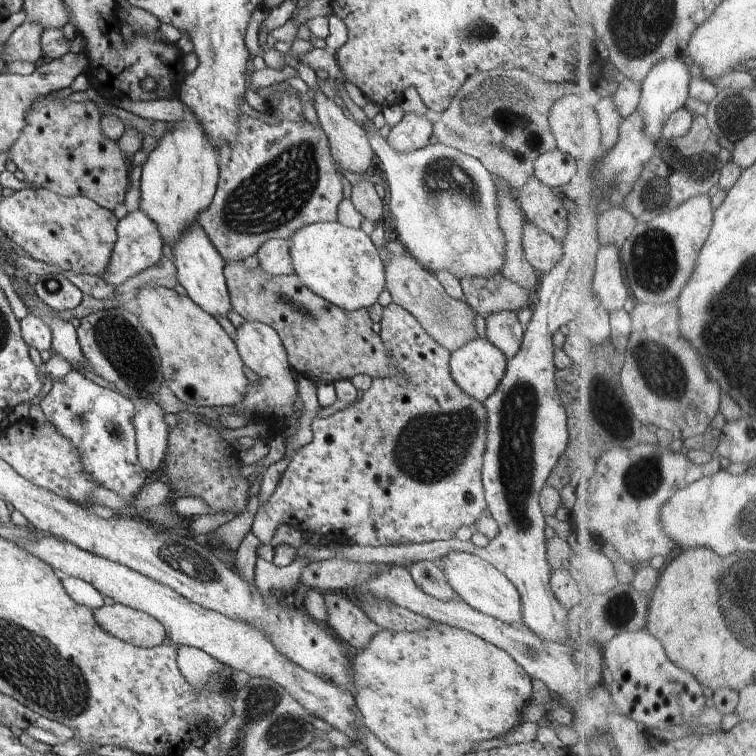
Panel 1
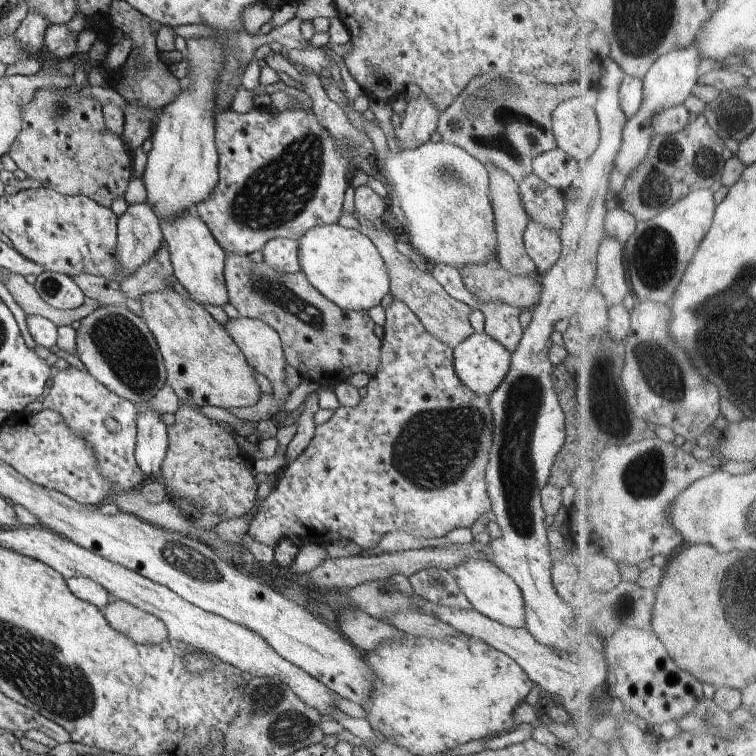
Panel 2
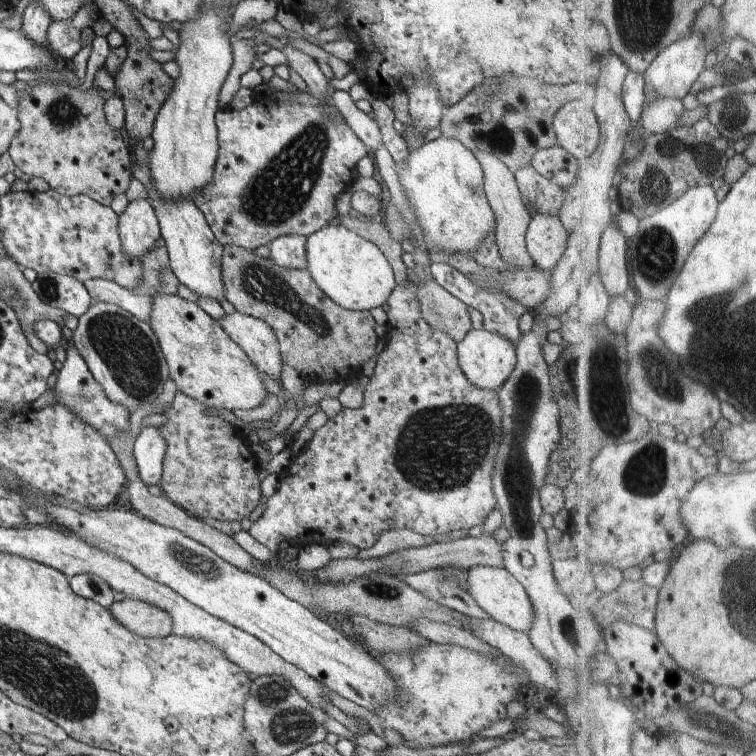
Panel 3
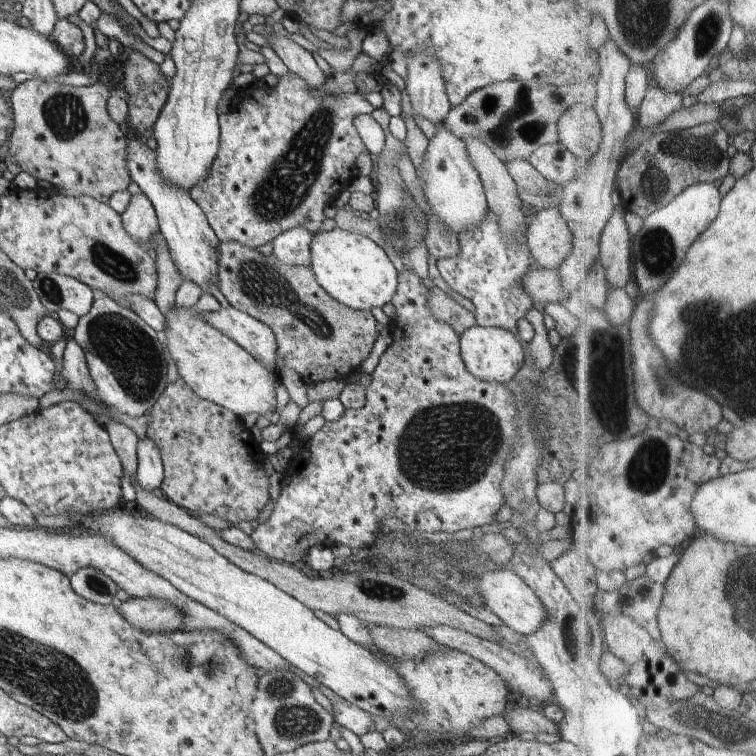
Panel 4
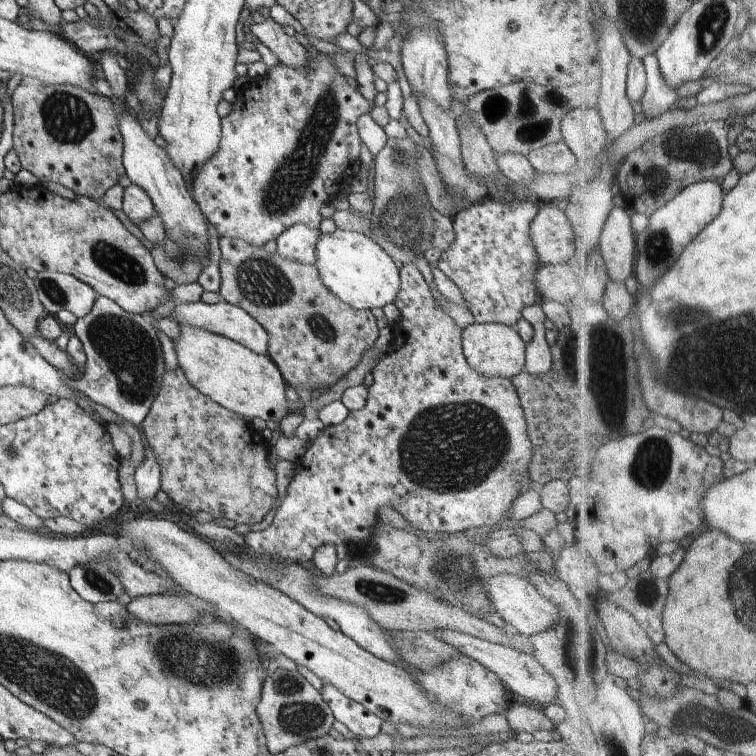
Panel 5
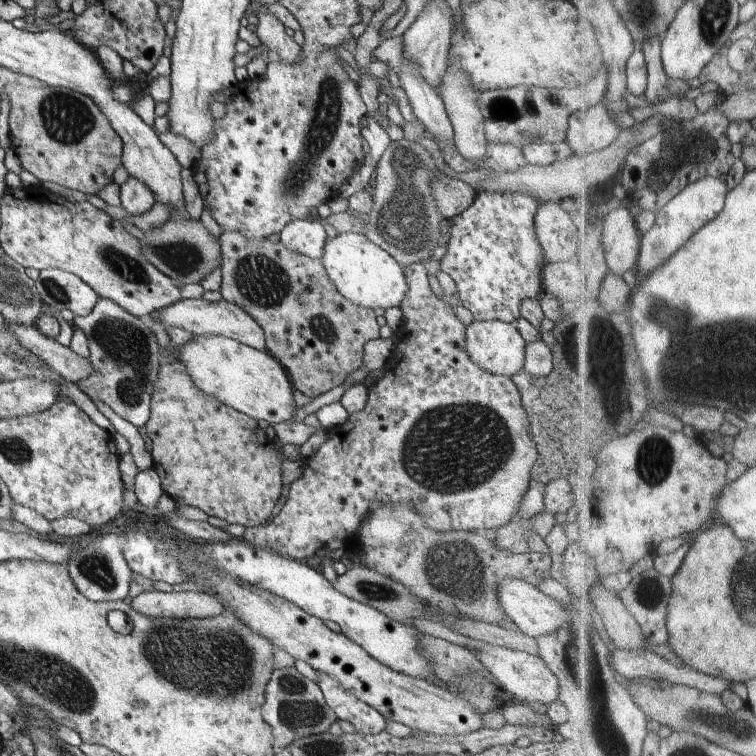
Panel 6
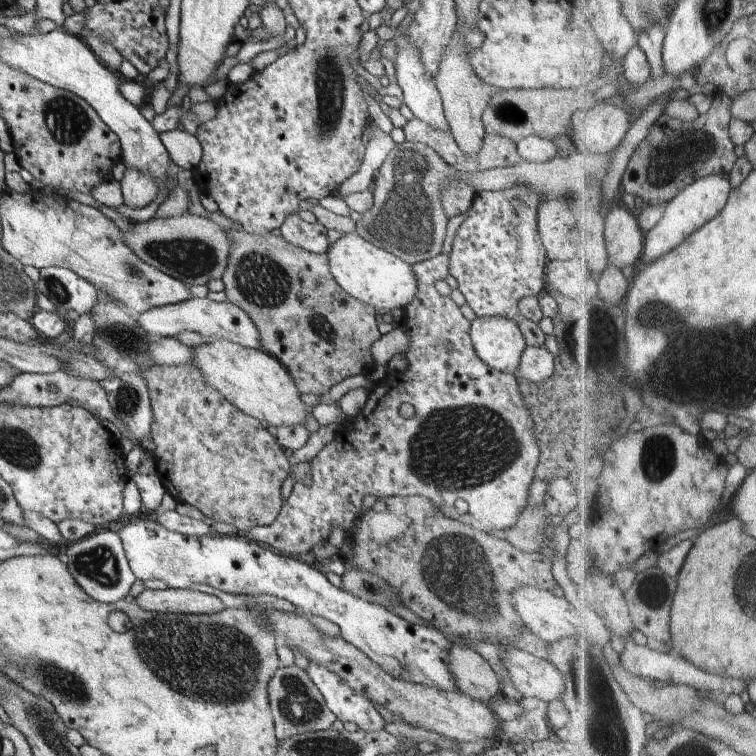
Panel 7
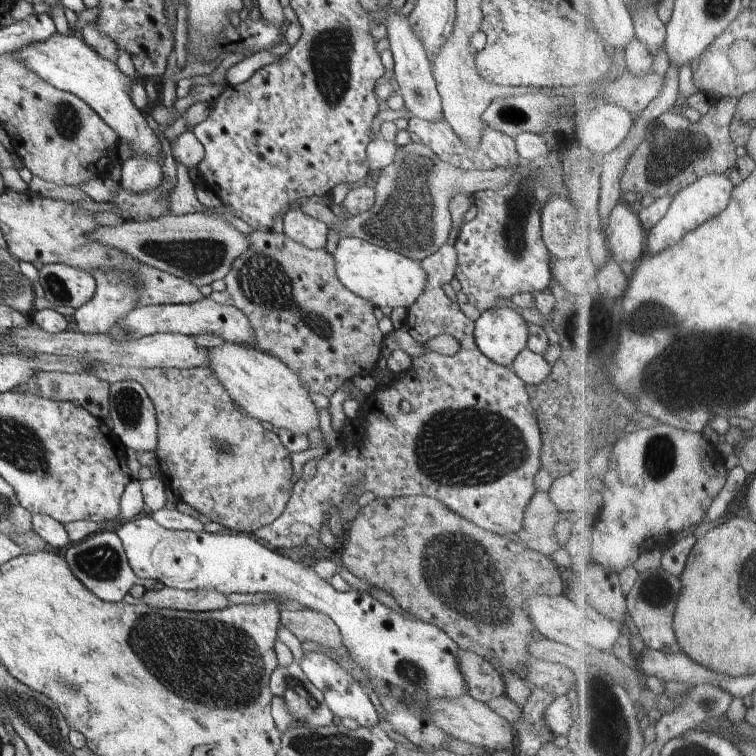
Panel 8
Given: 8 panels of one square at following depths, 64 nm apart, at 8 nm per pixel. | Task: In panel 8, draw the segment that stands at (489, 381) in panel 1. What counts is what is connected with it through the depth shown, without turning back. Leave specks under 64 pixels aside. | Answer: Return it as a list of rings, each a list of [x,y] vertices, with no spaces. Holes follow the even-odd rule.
[[[492,308],[475,320],[473,335],[476,346],[486,358],[512,367],[514,359],[527,347],[531,327],[519,308]]]

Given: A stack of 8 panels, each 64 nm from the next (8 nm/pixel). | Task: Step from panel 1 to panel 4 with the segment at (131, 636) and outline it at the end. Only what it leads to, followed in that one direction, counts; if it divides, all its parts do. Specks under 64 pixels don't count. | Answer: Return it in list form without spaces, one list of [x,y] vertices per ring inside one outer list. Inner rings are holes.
[[[131,598],[117,602],[117,609],[126,621],[144,633],[173,633],[184,620],[177,608],[158,599]]]

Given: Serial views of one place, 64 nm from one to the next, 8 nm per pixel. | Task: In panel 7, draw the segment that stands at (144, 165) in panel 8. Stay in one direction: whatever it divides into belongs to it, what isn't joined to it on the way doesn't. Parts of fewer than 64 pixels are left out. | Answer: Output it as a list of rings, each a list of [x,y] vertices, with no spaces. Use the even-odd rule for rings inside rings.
[[[128,169],[121,181],[123,203],[130,208],[144,208],[156,200],[159,192],[154,179],[147,173]]]

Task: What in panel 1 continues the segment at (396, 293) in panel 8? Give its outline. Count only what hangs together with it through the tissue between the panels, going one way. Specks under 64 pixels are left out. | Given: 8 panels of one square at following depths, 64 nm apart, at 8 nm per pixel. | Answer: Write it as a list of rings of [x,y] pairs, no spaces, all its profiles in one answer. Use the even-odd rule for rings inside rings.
[[[320,221],[300,227],[287,239],[293,270],[306,288],[345,311],[378,302],[385,287],[385,269],[372,239],[363,229],[344,227],[338,221]]]

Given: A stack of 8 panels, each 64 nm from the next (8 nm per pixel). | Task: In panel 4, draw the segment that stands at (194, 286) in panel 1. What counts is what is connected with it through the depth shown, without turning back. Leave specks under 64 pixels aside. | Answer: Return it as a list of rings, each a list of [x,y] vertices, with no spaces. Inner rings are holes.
[[[130,132],[127,138],[127,157],[128,170],[132,182],[136,182],[142,192],[152,203],[159,231],[164,236],[170,256],[173,260],[176,270],[181,274],[184,281],[190,281],[204,292],[209,292],[208,288],[212,284],[219,284],[219,240],[216,233],[209,225],[204,211],[196,204],[189,193],[184,192],[178,187],[167,185],[163,177],[157,171],[156,153],[140,142],[137,134]]]

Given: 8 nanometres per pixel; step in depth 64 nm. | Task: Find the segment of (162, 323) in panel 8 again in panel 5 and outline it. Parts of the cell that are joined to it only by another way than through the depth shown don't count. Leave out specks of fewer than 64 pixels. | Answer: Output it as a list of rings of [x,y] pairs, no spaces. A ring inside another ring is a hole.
[[[224,300],[213,305],[202,301],[194,304],[182,304],[173,310],[170,318],[176,320],[180,325],[201,328],[231,338],[256,354],[269,356],[269,332],[243,308],[226,303]]]

